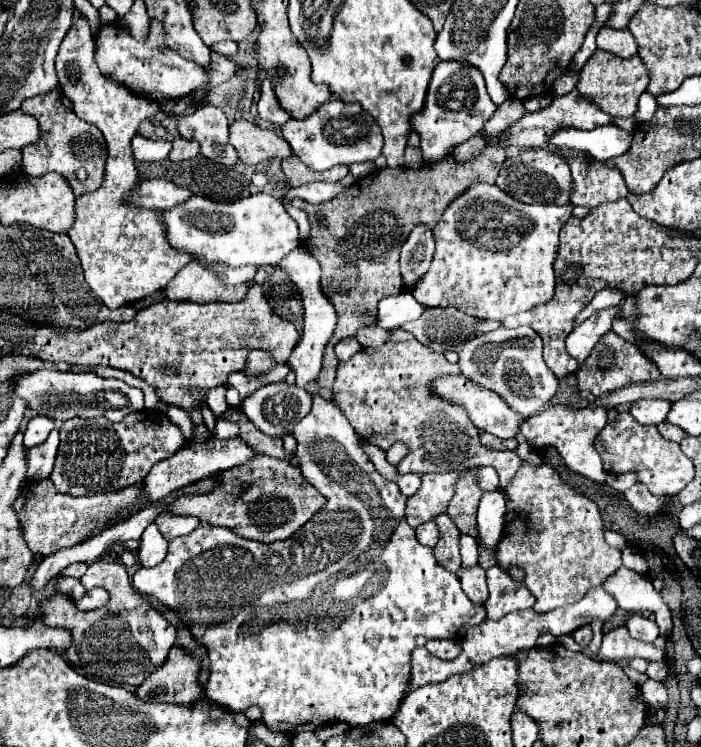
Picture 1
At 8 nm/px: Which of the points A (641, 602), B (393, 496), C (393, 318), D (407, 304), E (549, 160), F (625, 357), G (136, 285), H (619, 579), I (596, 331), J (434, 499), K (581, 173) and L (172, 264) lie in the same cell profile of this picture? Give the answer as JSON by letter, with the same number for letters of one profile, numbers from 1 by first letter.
{"A":1,"B":2,"C":3,"D":3,"E":4,"F":5,"G":6,"H":1,"I":7,"J":8,"K":9,"L":6}

